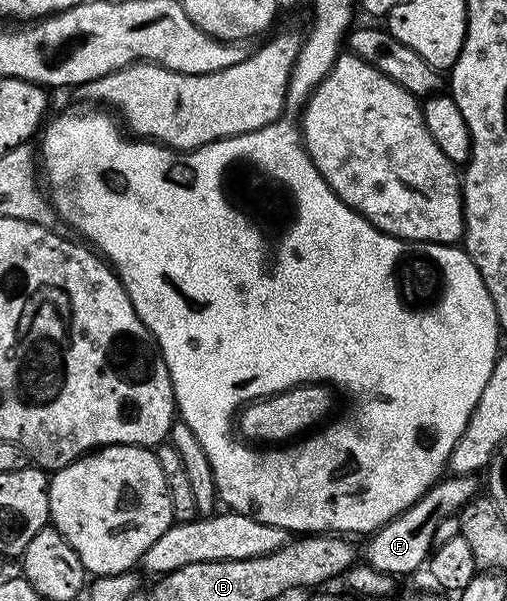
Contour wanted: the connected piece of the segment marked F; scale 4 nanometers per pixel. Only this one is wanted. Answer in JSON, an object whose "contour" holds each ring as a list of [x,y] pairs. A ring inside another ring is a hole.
{"contour":[[[447,475],[435,482],[417,503],[413,503],[401,515],[397,515],[389,523],[385,523],[366,538],[366,564],[378,572],[383,572],[396,579],[402,579],[406,573],[422,570],[429,560],[433,548],[433,531],[437,531],[445,519],[456,516],[480,492],[481,485],[475,482],[474,476]]]}

